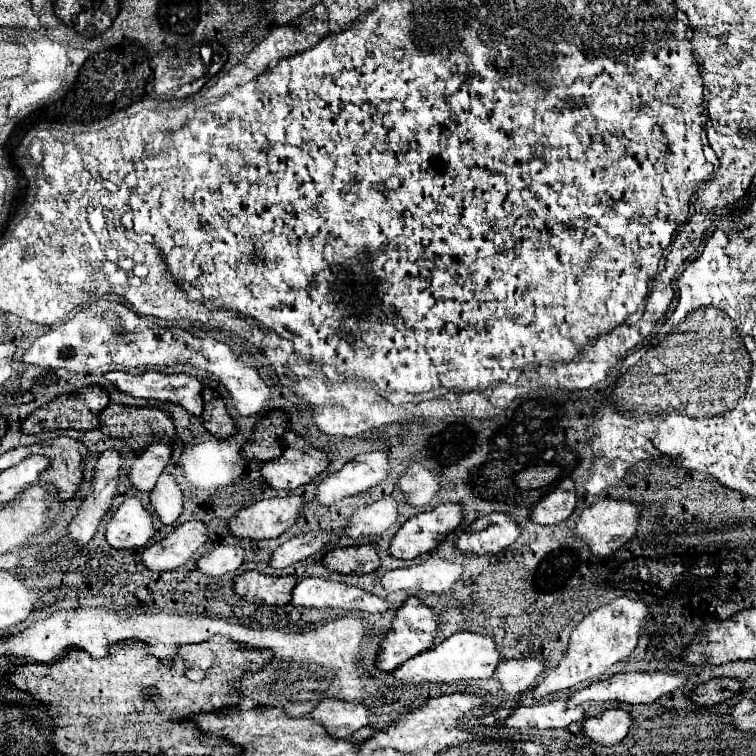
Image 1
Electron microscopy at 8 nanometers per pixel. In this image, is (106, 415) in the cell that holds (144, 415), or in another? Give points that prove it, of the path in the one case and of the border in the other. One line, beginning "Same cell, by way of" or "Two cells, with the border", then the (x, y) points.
Same cell, by way of (107, 420)

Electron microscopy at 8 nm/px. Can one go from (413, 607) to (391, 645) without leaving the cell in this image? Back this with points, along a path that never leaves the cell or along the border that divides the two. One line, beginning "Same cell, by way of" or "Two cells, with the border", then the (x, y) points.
Same cell, by way of (403, 626)

